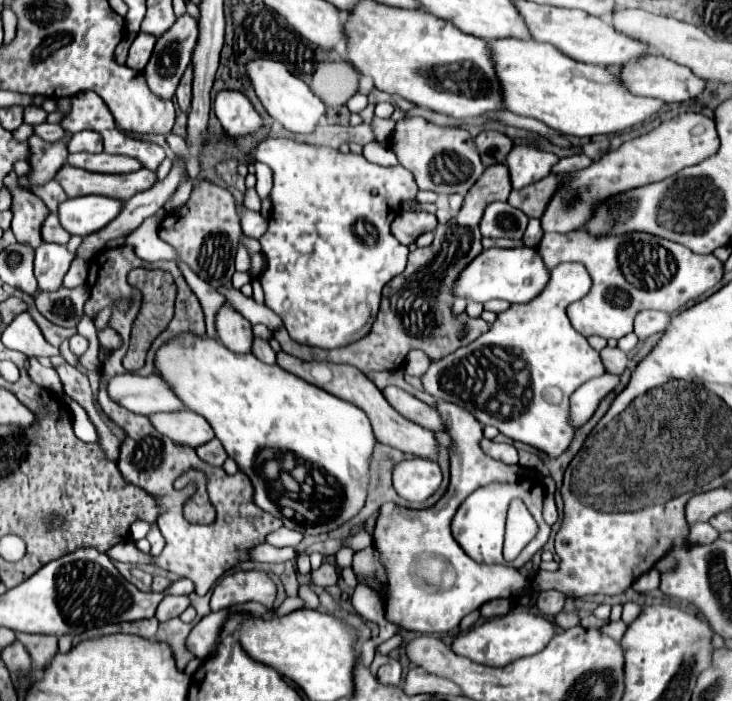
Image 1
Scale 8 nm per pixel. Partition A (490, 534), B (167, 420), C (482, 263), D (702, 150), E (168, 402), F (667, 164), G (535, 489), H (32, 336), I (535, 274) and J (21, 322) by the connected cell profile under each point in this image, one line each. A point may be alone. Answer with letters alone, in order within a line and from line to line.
A G
B
C I
D F
E
H J

